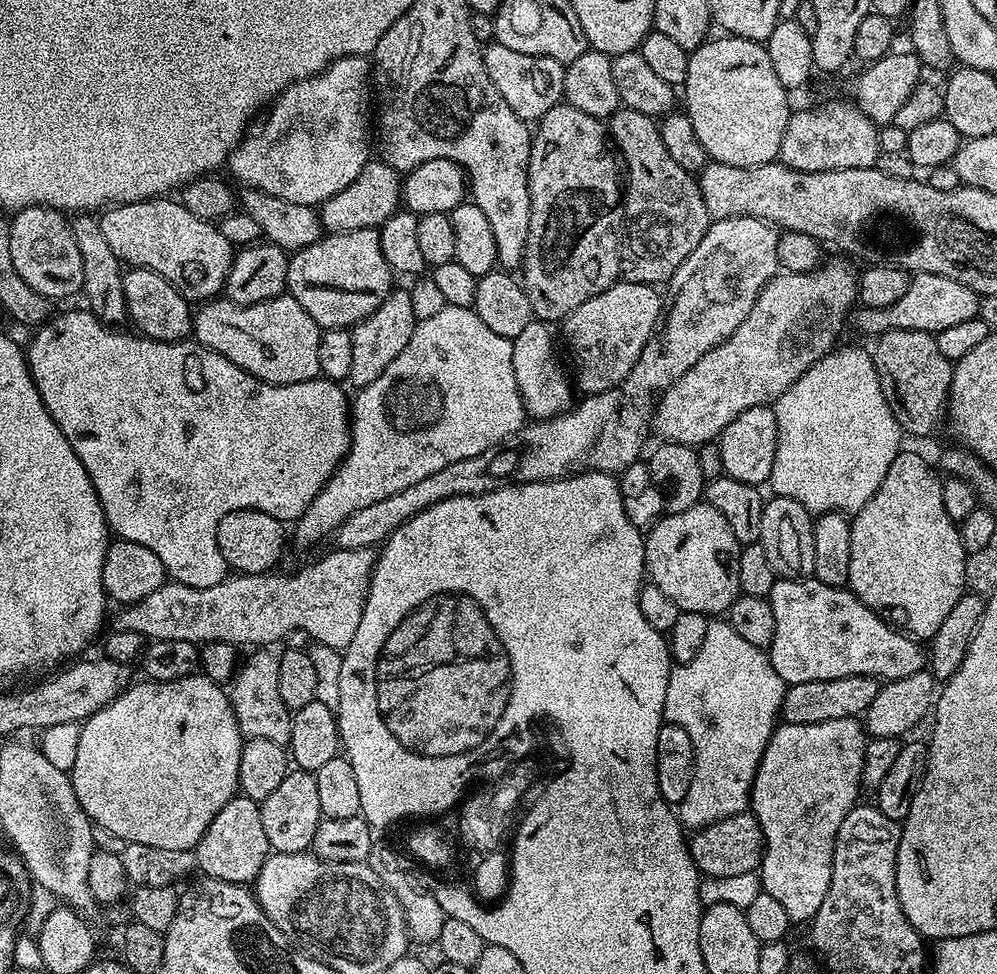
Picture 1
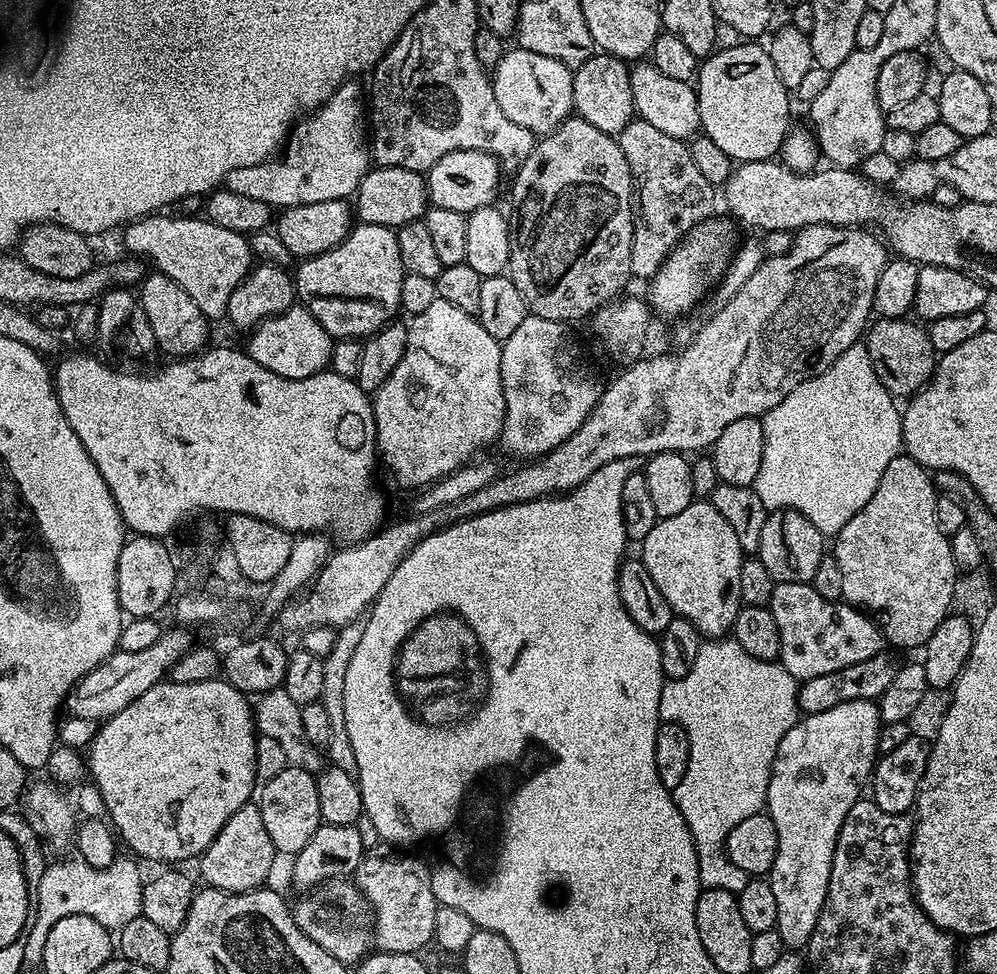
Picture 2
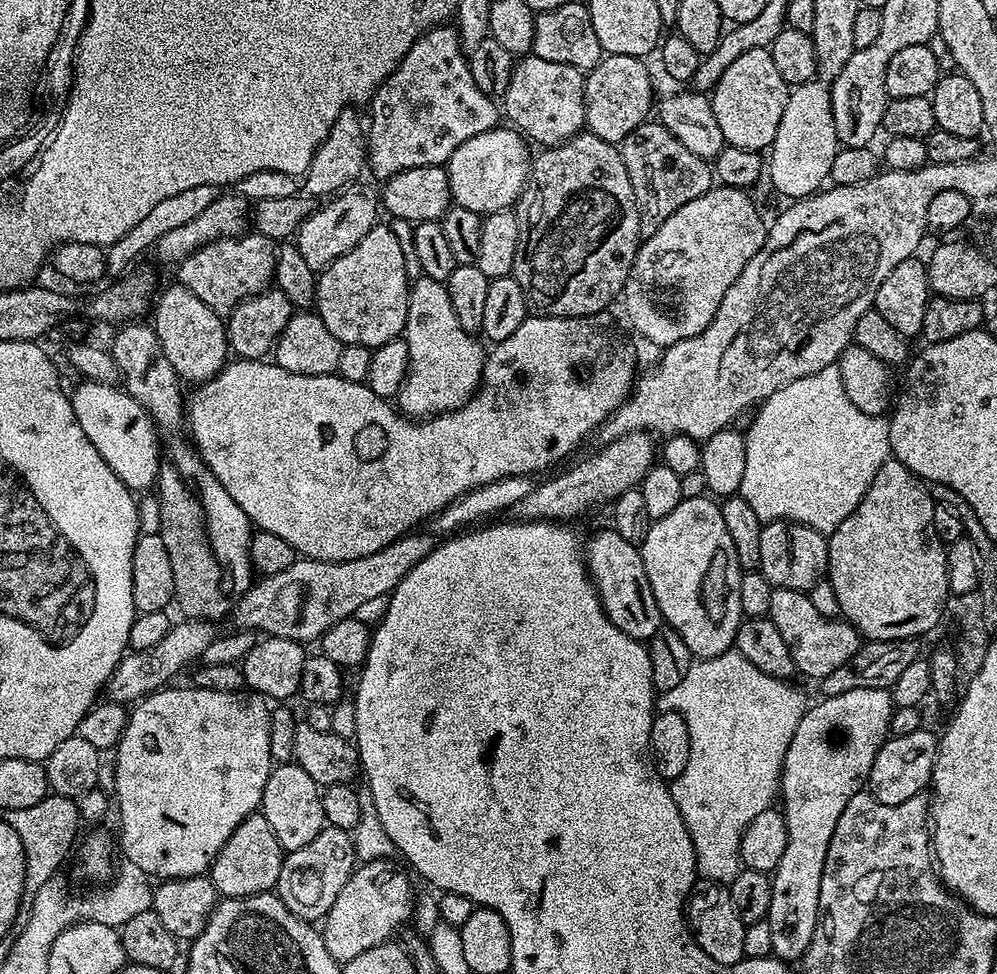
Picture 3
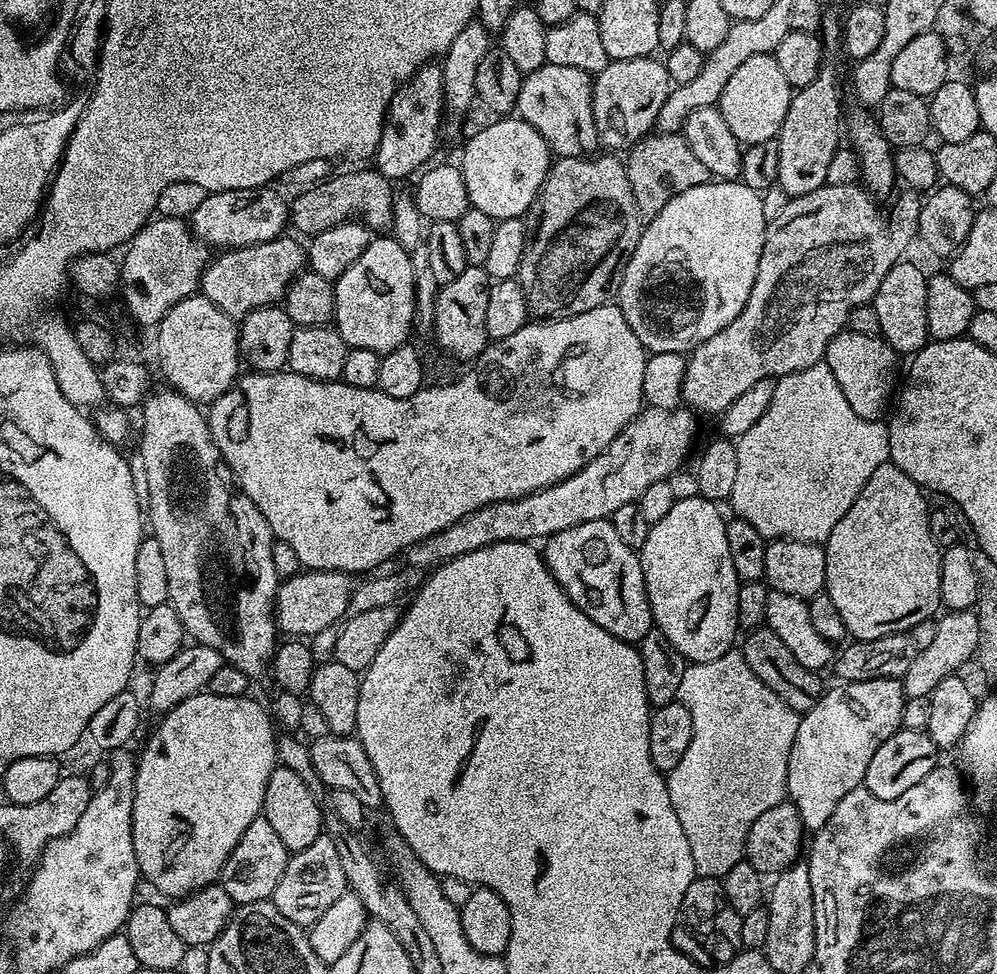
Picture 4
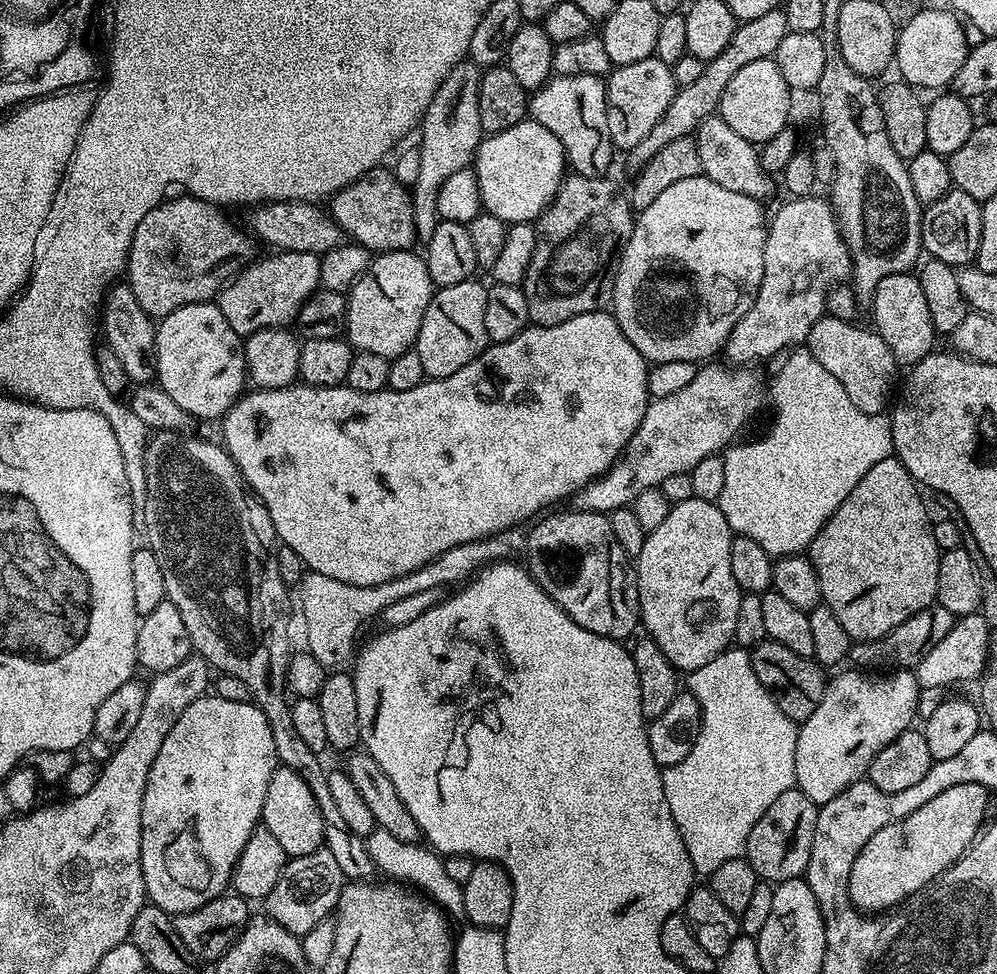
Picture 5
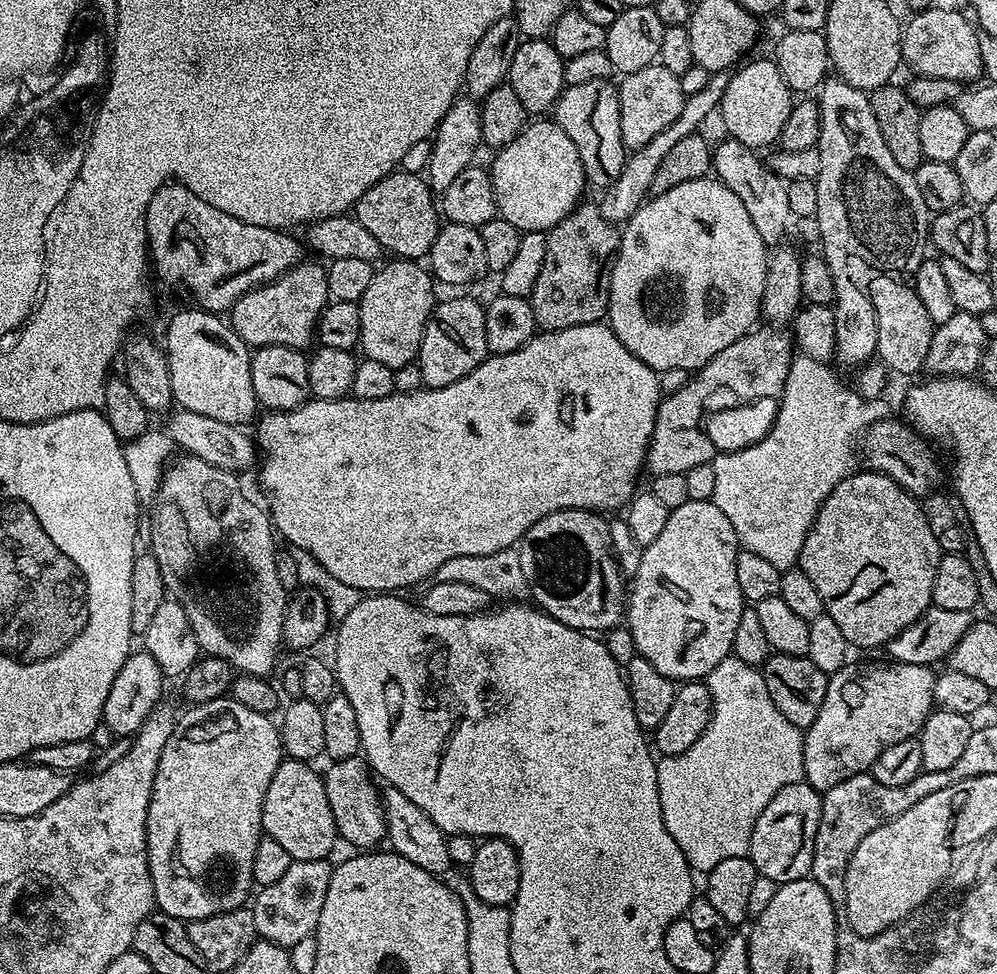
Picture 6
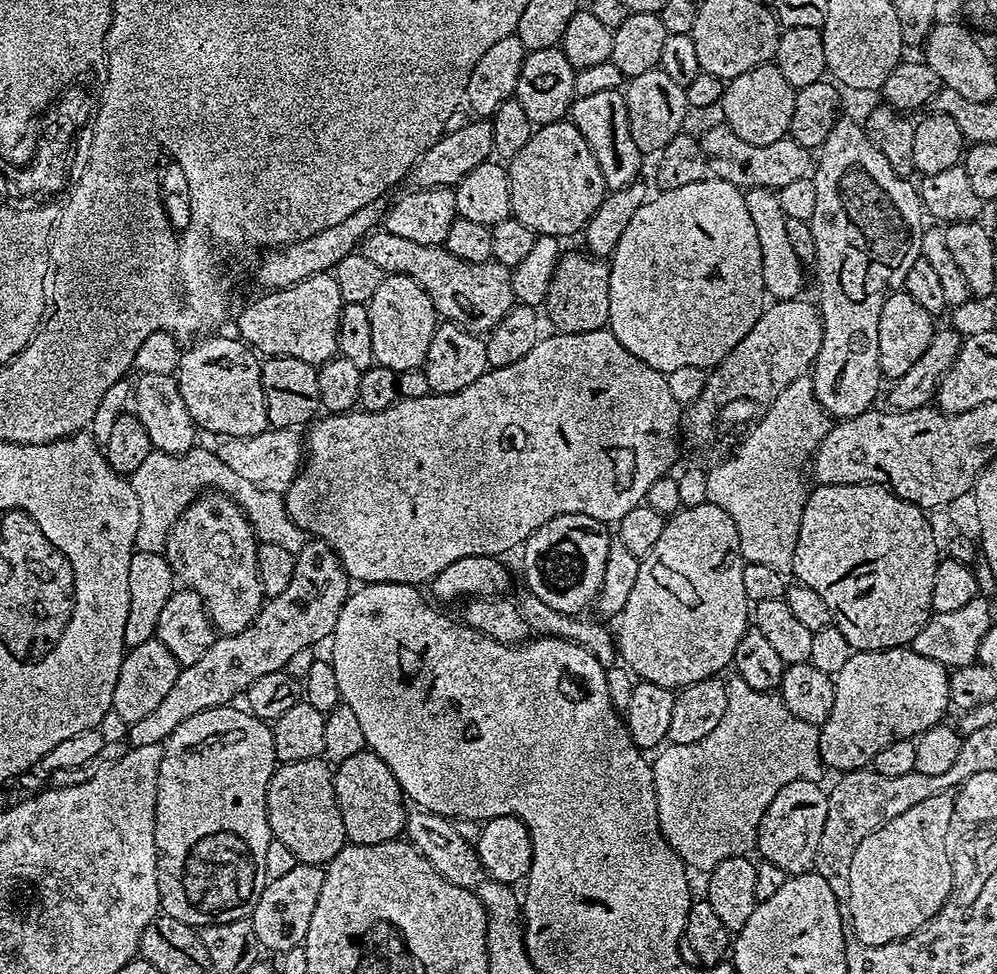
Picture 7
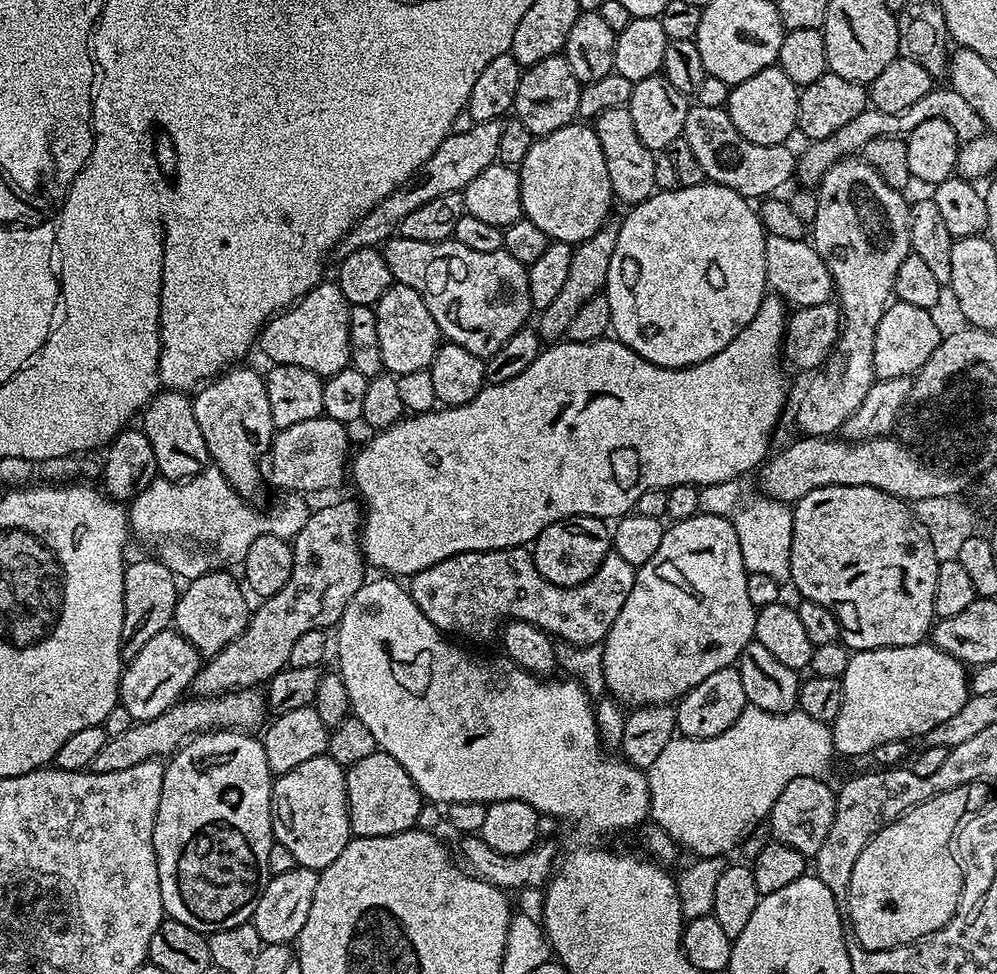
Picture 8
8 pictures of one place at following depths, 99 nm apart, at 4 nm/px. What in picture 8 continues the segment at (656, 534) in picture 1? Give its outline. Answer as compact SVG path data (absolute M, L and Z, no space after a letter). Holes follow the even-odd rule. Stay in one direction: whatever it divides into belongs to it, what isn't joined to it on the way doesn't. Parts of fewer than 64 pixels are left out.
M700 512L697 515L669 523L662 534L662 543L658 545L658 551L650 562L639 565L636 568L634 586L626 597L626 603L622 610L618 610L618 618L614 618L614 626L610 626L610 634L604 639L604 677L610 696L632 708L642 708L649 704L672 704L679 701L698 682L710 678L717 670L733 667L739 661L742 650L750 643L753 643L756 634L756 613L758 611L750 602L746 591L746 578L748 569L742 562L742 546L738 546L738 534L734 530L731 520L727 516L715 516L709 512Z

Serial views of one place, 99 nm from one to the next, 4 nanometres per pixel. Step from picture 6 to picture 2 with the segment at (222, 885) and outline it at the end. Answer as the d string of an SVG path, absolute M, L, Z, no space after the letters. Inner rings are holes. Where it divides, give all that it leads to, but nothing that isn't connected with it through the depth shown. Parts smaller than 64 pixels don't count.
M223 678L206 682L186 682L185 684L161 682L155 684L150 690L146 690L146 694L142 694L142 698L134 698L134 702L130 702L130 706L126 706L126 710L114 714L109 720L105 720L99 725L96 736L92 739L86 752L87 767L90 769L91 779L96 779L96 788L100 791L101 798L104 799L104 808L108 811L106 816L111 827L118 833L121 841L124 839L137 852L135 855L141 861L195 861L207 850L210 842L214 842L218 830L222 830L222 826L226 826L230 814L234 814L243 804L249 803L253 799L258 788L255 758L258 733L254 719L254 708L250 700L248 704L248 700L249 697L245 693L239 692L233 684L229 684Z

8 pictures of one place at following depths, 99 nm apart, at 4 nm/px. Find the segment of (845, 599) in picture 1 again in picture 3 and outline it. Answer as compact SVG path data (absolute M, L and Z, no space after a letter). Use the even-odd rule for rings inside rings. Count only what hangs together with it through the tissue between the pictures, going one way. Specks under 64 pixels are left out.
M773 588L767 617L774 622L774 626L778 626L778 634L782 634L782 639L786 641L797 673L801 677L809 676L812 682L826 678L826 674L850 662L862 643L862 637L853 624L843 618L831 620L818 614L814 602L810 602L810 598L798 590Z

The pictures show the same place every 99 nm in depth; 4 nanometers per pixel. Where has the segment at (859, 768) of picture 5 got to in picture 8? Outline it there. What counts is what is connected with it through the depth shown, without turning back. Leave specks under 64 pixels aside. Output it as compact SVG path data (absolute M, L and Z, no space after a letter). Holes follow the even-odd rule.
M931 642L853 651L842 683L842 710L830 727L833 749L844 756L867 757L882 742L923 738L938 722L962 710L970 695L969 669Z

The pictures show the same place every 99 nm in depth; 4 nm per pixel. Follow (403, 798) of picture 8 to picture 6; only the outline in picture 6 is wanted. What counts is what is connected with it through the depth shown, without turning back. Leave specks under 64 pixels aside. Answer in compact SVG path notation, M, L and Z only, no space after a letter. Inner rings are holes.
M351 756L345 760L334 760L327 765L328 769L323 769L322 775L324 785L326 786L326 798L330 802L330 814L334 814L336 823L336 835L341 841L353 844L356 850L372 850L377 847L376 844L385 839L386 822L384 821L384 802L381 789L376 789L377 781L374 779L374 773L367 763L360 756Z

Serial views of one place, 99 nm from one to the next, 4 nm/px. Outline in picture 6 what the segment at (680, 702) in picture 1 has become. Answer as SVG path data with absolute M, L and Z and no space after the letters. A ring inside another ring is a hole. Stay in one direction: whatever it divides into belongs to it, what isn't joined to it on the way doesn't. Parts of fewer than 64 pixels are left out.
M734 655L727 656L710 670L706 683L712 695L712 717L706 730L702 730L698 742L694 742L690 750L673 756L661 755L656 761L662 822L666 822L670 838L678 842L678 850L682 850L696 874L707 874L726 858L748 855L750 834L754 834L758 814L766 810L770 798L774 798L782 786L801 783L804 754L804 732L774 706L770 690L766 690L764 673L757 665L742 662L742 658Z

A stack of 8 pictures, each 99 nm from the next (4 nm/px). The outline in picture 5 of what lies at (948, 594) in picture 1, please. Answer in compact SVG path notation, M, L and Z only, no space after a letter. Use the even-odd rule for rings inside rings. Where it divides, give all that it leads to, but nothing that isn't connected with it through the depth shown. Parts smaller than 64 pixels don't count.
M889 458L878 462L866 478L850 490L846 502L834 510L826 526L822 526L806 549L806 555L818 574L821 601L834 610L834 618L842 622L853 641L879 640L890 630L902 626L906 618L918 614L918 610L926 610L926 606L936 603L941 550L934 542L932 524L920 501L919 491L921 489L900 460Z

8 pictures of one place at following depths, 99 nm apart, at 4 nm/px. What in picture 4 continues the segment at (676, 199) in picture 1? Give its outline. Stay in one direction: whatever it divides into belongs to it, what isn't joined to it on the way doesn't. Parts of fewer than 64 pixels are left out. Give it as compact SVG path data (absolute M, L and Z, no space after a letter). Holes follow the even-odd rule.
M656 132L641 138L626 152L626 167L630 178L630 190L634 194L636 209L641 217L651 218L682 190L690 186L702 186L709 183L710 174L701 160L690 150L680 132Z

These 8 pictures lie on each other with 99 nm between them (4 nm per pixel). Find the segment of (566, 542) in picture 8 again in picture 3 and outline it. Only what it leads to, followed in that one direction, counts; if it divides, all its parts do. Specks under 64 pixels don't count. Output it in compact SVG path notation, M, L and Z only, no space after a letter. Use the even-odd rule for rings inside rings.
M608 530L596 532L586 540L583 554L588 575L610 622L614 622L614 626L618 626L622 634L630 634L630 638L641 642L651 640L652 635L662 626L662 617L646 578L646 566L639 547L626 542L626 538L622 538L622 534L615 530Z

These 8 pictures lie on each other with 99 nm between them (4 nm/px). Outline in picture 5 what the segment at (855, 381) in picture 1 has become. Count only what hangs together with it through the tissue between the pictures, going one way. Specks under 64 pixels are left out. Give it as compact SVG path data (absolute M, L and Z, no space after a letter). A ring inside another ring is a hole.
M807 350L789 351L784 358L784 365L776 372L776 381L770 384L772 404L777 408L776 421L773 422L772 429L761 440L752 440L749 444L733 443L723 453L724 465L726 466L726 483L722 486L722 494L718 501L722 514L729 526L732 527L733 533L737 536L751 538L753 542L758 542L758 546L762 546L762 550L766 550L766 554L773 558L795 556L808 549L812 544L812 539L819 534L822 526L826 526L826 522L832 517L834 510L838 510L838 506L842 502L846 502L850 490L854 490L854 486L858 486L858 482L862 478L866 478L866 474L873 466L893 455L892 422L887 415L867 416L858 410L850 402L849 395L842 388L842 383L838 382L838 379L834 378L834 375L830 374Z

